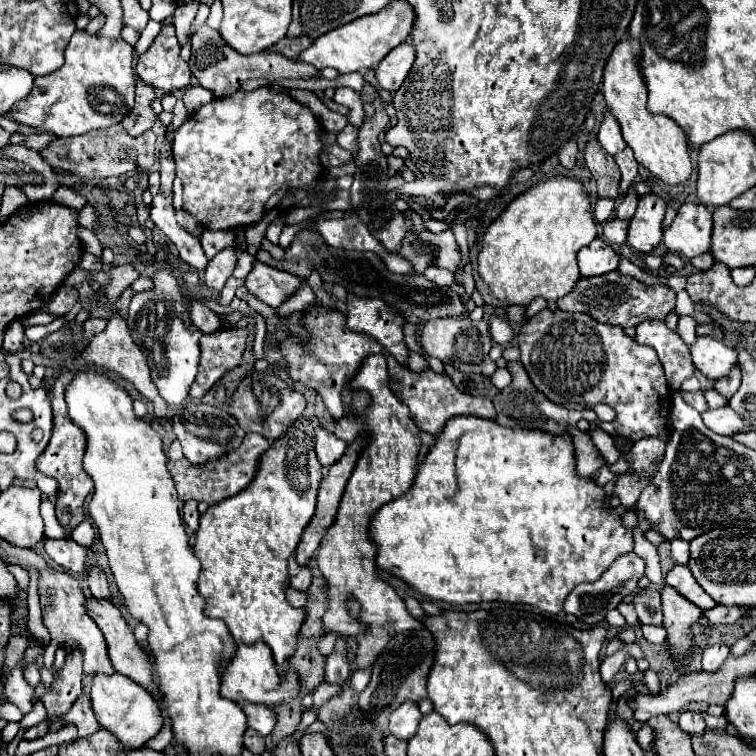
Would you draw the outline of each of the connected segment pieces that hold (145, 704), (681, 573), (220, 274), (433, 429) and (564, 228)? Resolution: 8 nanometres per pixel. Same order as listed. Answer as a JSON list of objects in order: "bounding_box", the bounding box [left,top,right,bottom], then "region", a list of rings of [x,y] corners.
[{"bounding_box":[90,672,162,748],"region":[[[118,672],[110,676],[96,674],[90,688],[90,700],[92,700],[92,710],[100,726],[112,732],[122,746],[140,748],[150,738],[154,738],[158,730],[162,728],[162,712],[158,708],[158,702],[150,696],[148,690],[144,690],[140,684],[128,680],[126,676]]]},{"bounding_box":[666,564,718,610],"region":[[[676,564],[676,566],[668,572],[668,576],[666,576],[666,584],[672,586],[672,588],[676,588],[684,598],[688,598],[690,602],[694,602],[696,606],[700,606],[700,608],[704,608],[704,610],[718,606],[716,600],[712,600],[712,598],[704,592],[704,588],[696,582],[696,578],[692,576],[692,572],[688,570],[686,564]]]},{"bounding_box":[204,248,236,290],"region":[[[224,248],[222,252],[218,252],[206,266],[204,272],[204,284],[212,290],[222,290],[226,280],[232,276],[236,266],[236,250],[234,248]]]},{"bounding_box":[386,354,496,436],"region":[[[386,354],[386,362],[388,362],[388,376],[390,376],[390,388],[392,392],[410,408],[416,424],[420,430],[438,436],[444,428],[444,424],[452,418],[452,416],[462,416],[462,414],[472,414],[472,416],[480,416],[480,418],[496,418],[496,410],[490,402],[490,398],[484,396],[470,396],[460,392],[452,380],[446,374],[436,374],[434,370],[426,368],[420,374],[408,370],[406,366],[400,366],[390,354]]]},{"bounding_box":[478,176,598,306],"region":[[[554,176],[550,180],[534,184],[532,188],[516,196],[506,206],[506,210],[488,226],[484,234],[482,250],[478,254],[480,276],[490,286],[492,294],[498,300],[506,300],[508,304],[528,306],[538,296],[542,296],[544,300],[558,300],[564,294],[568,294],[572,286],[580,280],[576,254],[580,248],[590,244],[596,236],[598,232],[594,220],[594,206],[584,186],[574,178]]]}]

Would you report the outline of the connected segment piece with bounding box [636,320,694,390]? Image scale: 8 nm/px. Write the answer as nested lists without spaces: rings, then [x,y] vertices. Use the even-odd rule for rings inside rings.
[[[644,320],[640,326],[636,326],[636,342],[652,346],[658,352],[672,390],[678,390],[680,384],[694,374],[688,346],[664,324],[664,320]]]

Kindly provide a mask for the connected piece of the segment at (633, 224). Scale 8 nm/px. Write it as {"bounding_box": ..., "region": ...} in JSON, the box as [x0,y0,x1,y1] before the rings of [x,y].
{"bounding_box":[628,192,666,254],"region":[[[650,192],[638,198],[638,210],[630,220],[628,244],[644,254],[652,252],[662,240],[662,220],[666,212],[666,202]]]}

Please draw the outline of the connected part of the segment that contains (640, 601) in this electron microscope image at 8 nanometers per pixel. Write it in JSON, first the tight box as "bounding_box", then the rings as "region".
{"bounding_box":[632,586,662,624],"region":[[[650,586],[650,588],[642,588],[640,594],[636,594],[632,598],[632,604],[638,612],[638,618],[642,624],[662,624],[662,606],[660,606],[660,592]]]}

